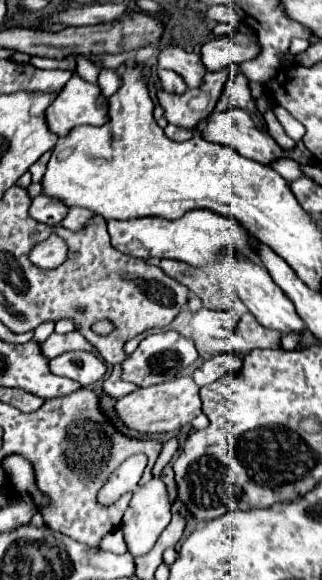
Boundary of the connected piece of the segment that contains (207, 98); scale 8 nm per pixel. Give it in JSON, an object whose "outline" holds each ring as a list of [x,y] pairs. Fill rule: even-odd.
{"outline":[[[230,65],[218,73],[206,73],[200,87],[188,89],[182,95],[166,95],[166,91],[162,91],[162,85],[154,81],[156,97],[164,109],[164,117],[168,119],[168,123],[194,129],[200,119],[212,113],[212,107],[218,101],[222,87],[236,69],[238,69],[236,65]]]}

